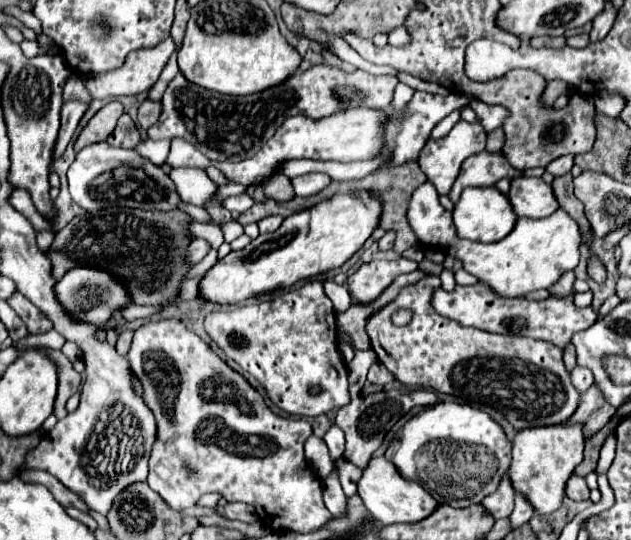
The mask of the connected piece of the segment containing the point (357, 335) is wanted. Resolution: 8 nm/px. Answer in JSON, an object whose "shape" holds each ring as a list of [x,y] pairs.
{"shape":[[[420,270],[410,272],[410,274],[400,274],[400,278],[396,278],[396,282],[392,282],[392,286],[388,286],[388,290],[384,290],[384,294],[370,302],[370,304],[358,304],[353,302],[352,306],[346,310],[346,314],[338,314],[338,326],[342,330],[346,330],[346,334],[352,338],[352,346],[358,350],[368,350],[370,348],[370,338],[366,334],[366,320],[370,320],[372,314],[376,314],[378,310],[382,310],[386,304],[390,304],[404,286],[414,284],[422,278],[424,274]]]}

